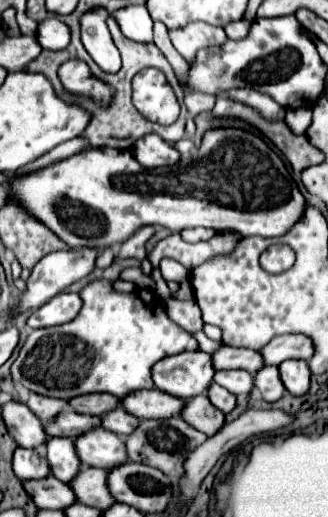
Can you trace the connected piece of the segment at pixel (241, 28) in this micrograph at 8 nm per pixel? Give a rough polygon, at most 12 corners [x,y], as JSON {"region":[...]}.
{"region":[[242,18],[224,26],[230,40],[248,36],[250,24]]}

